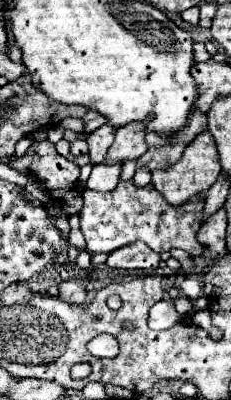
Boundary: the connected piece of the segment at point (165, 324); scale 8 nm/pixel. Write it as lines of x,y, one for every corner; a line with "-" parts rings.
161,299
151,311
149,311
149,327
151,329
169,329
175,323
181,321
181,315
175,311
171,299

